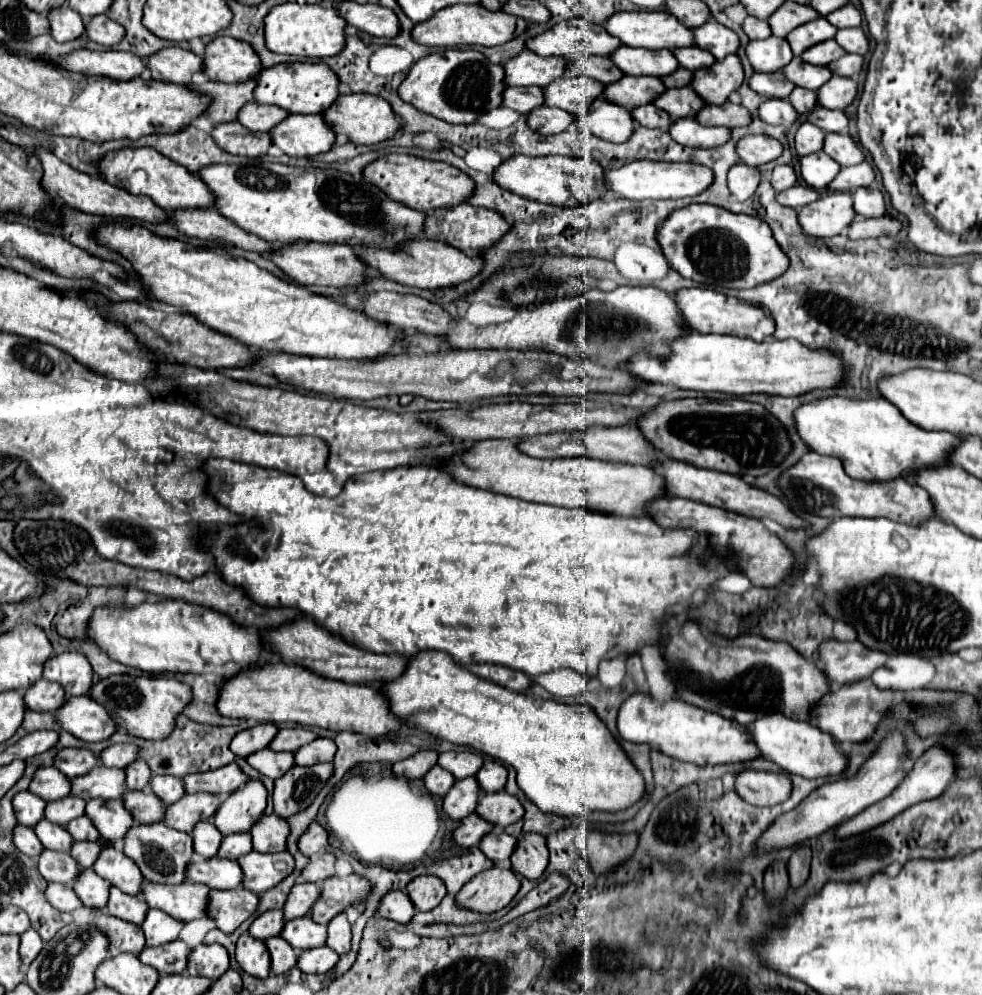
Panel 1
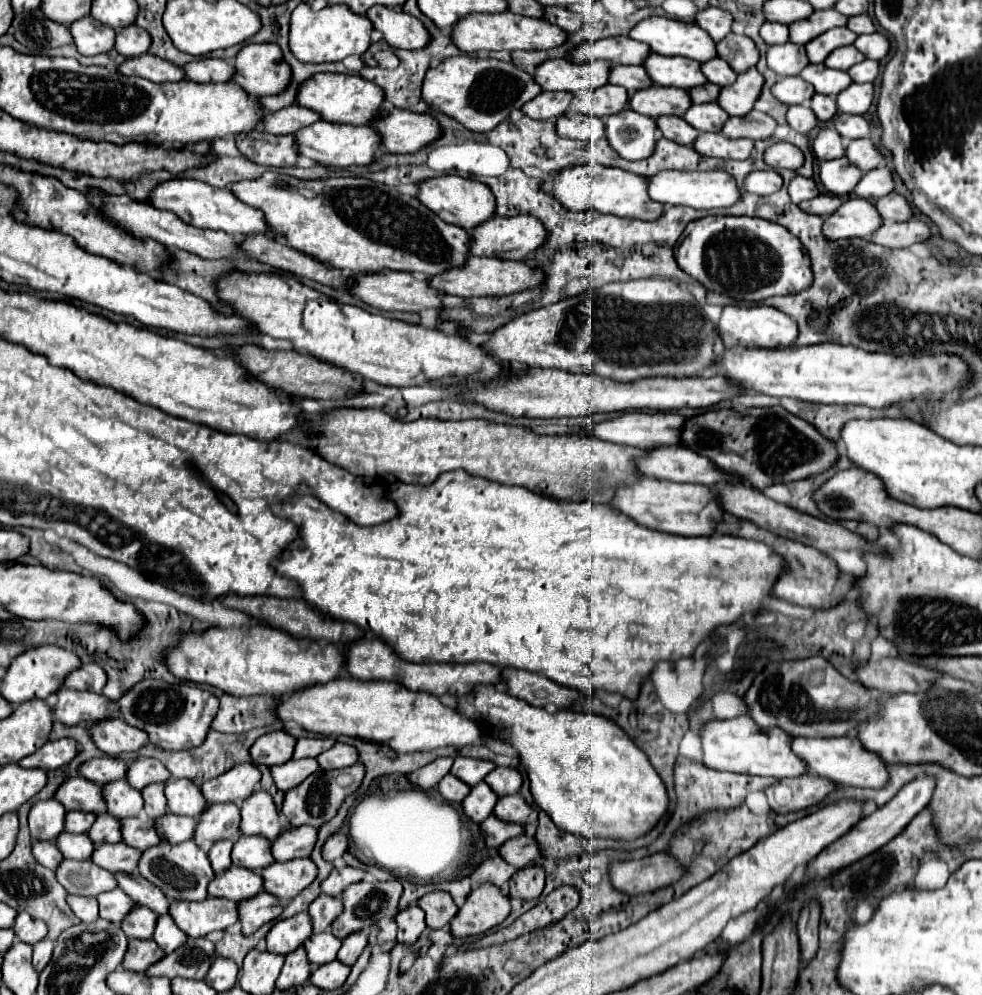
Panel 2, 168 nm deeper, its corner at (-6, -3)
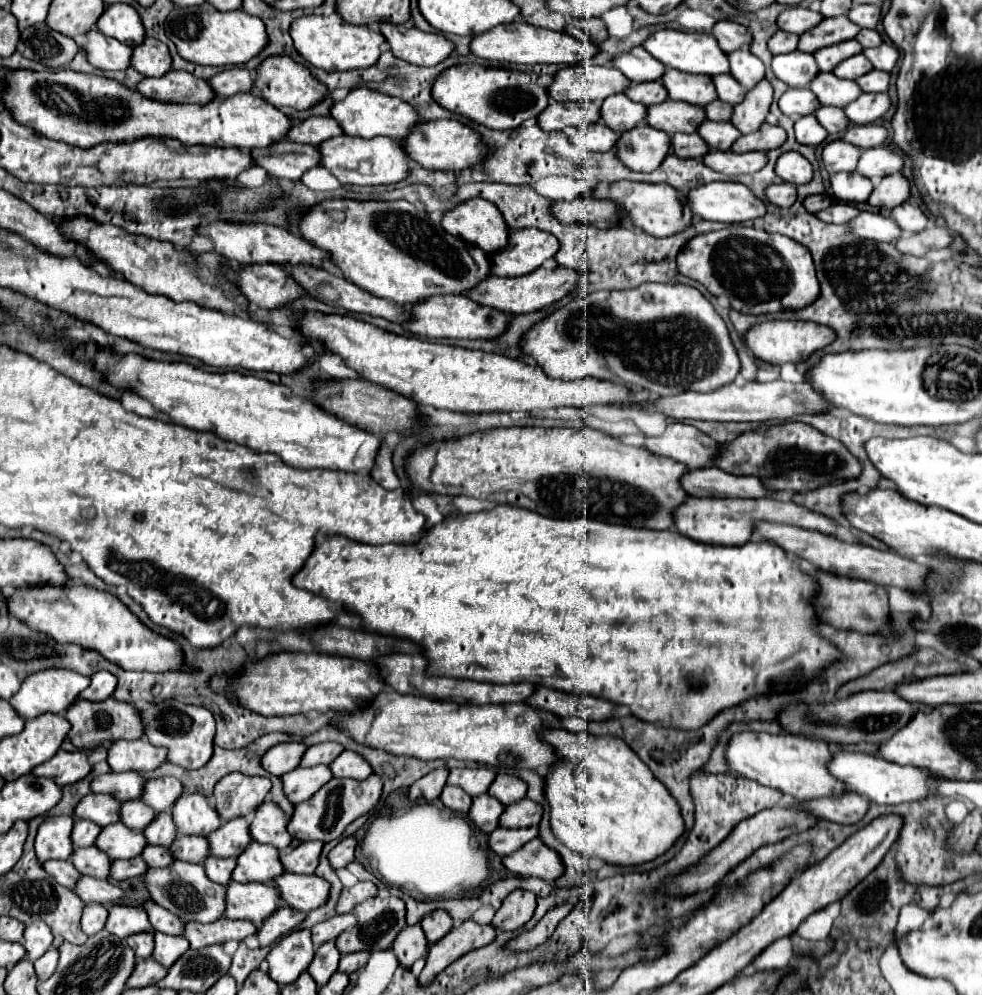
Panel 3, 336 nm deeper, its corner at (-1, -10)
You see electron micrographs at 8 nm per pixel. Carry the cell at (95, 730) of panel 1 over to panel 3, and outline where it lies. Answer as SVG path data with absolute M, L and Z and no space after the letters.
M147 739L113 741L107 753L107 763L113 771L151 771L167 759L165 749L151 745Z

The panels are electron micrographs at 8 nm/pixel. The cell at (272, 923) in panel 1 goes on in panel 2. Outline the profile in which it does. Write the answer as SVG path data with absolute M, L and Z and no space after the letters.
M300 912L292 918L280 920L272 926L266 936L268 952L272 954L292 954L298 946L302 946L312 936L312 922L308 912Z

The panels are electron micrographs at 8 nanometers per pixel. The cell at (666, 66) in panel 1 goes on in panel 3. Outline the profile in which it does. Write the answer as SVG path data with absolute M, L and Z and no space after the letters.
M667 69L661 77L661 83L667 89L669 99L675 101L687 101L701 107L717 99L709 75L695 75L695 73L681 73L679 69Z

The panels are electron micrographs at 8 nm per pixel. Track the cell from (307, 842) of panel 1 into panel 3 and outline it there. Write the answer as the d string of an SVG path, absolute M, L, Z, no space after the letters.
M347 837L343 841L339 841L331 853L329 853L329 863L333 869L339 869L339 867L345 867L353 861L353 853L355 853L355 847L357 847L357 841L353 837Z

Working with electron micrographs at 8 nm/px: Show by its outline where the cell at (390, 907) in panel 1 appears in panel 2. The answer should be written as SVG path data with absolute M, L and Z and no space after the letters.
M408 906L406 910L402 910L396 916L396 924L398 924L398 942L400 944L414 944L420 934L426 930L426 922L424 922L424 914L422 908L418 906Z

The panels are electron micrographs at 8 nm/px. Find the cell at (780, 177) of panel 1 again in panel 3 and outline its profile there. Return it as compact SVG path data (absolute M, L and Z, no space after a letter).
M807 195L803 199L803 207L811 213L817 213L821 209L827 209L833 203L833 199L829 195Z

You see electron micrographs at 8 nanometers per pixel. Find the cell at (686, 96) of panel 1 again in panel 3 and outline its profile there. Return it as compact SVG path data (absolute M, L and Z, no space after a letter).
M705 119L697 133L705 139L711 149L729 149L729 145L741 135L729 121L709 121Z

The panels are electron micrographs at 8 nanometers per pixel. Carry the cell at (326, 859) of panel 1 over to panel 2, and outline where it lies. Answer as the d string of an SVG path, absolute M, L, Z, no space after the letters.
M340 868L340 870L332 870L332 874L322 882L322 892L328 896L340 896L342 890L354 882L362 882L366 878L364 870L358 868Z

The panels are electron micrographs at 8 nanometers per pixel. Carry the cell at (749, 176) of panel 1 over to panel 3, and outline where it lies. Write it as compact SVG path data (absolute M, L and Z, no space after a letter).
M771 183L771 185L765 187L765 197L773 205L789 207L797 199L795 185L791 185L791 183Z

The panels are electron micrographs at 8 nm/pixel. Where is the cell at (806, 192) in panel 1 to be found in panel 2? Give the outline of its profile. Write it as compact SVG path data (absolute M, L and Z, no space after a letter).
M820 194L818 198L812 198L810 202L802 202L800 208L804 212L810 214L818 214L818 216L826 216L826 214L834 214L834 210L838 210L842 206L842 198L832 196L832 194Z

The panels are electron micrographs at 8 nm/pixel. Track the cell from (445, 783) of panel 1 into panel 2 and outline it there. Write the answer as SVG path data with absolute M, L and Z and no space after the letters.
M446 774L442 778L442 782L438 784L438 792L448 800L448 802L462 802L468 792L470 792L470 786L466 786L462 780L458 780L456 776L452 774Z

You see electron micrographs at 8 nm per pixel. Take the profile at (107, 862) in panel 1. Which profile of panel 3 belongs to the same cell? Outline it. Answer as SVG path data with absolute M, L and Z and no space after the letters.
M151 899L145 901L143 909L149 915L153 931L161 931L161 933L169 933L169 935L181 935L183 933L183 921L177 915L163 909L161 905L157 905L155 901L151 901Z

